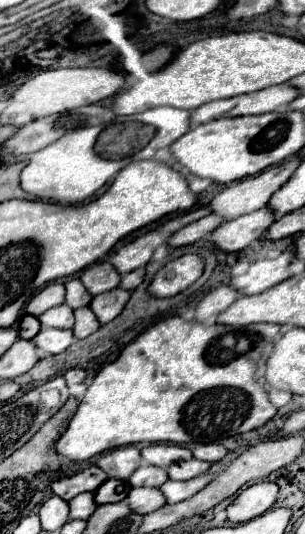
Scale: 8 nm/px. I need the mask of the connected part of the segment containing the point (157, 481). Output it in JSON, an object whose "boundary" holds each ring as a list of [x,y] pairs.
{"boundary":[[[142,465],[130,475],[130,485],[132,487],[160,487],[168,479],[166,469],[154,467],[154,465]]]}

